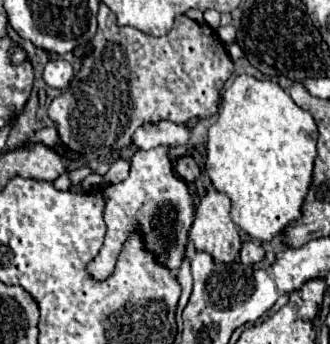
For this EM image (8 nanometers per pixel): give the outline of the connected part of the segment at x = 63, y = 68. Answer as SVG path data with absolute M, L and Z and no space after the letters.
M50 60L44 68L44 82L56 90L66 90L72 76L72 66L66 60Z

